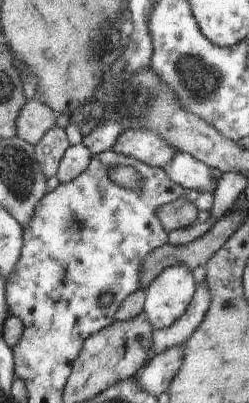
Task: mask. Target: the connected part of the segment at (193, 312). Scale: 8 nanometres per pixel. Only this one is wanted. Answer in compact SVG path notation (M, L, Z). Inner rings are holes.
M204 282L199 284L198 292L190 302L186 313L179 317L173 325L163 330L154 329L153 333L153 351L155 354L171 348L171 346L179 346L189 340L189 337L195 332L195 329L203 322L207 310L211 304L211 292Z

